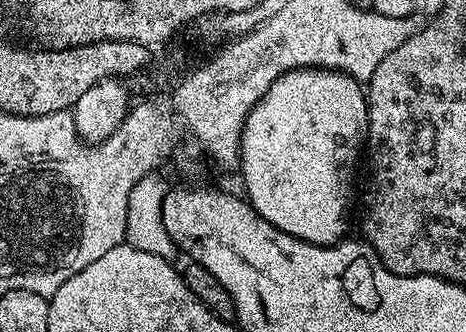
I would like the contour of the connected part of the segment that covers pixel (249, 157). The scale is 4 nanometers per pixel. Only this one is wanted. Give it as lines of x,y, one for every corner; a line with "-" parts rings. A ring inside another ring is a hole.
303,67
286,71
250,110
242,130
240,172
246,182
248,201
276,229
305,243
332,247
347,238
346,218
354,199
354,170
360,167
366,136
370,129
370,109
364,87
345,71

